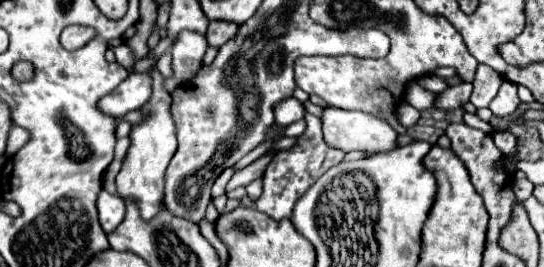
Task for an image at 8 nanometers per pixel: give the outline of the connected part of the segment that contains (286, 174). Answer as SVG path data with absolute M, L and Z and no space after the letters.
M305 114L305 120L307 120L307 130L303 132L303 136L299 136L297 144L291 150L277 152L263 174L263 194L255 202L255 208L271 216L273 220L291 218L291 208L295 200L299 200L299 196L303 196L303 192L307 192L311 184L315 184L331 166L339 164L345 156L341 150L335 150L325 144L319 118L315 118L313 114Z

